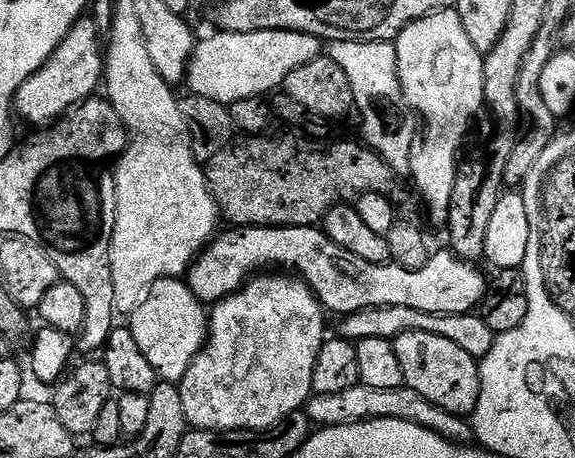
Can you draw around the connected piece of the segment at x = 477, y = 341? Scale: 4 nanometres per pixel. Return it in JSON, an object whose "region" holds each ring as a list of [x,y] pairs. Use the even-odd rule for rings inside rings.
{"region":[[[369,308],[356,314],[348,314],[337,330],[338,337],[346,338],[348,342],[361,340],[385,340],[401,336],[401,332],[433,332],[433,336],[445,336],[445,340],[453,340],[460,348],[465,348],[469,356],[477,360],[483,359],[493,348],[497,335],[485,324],[485,320],[478,313],[469,314],[426,314],[417,312],[413,308]]]}

